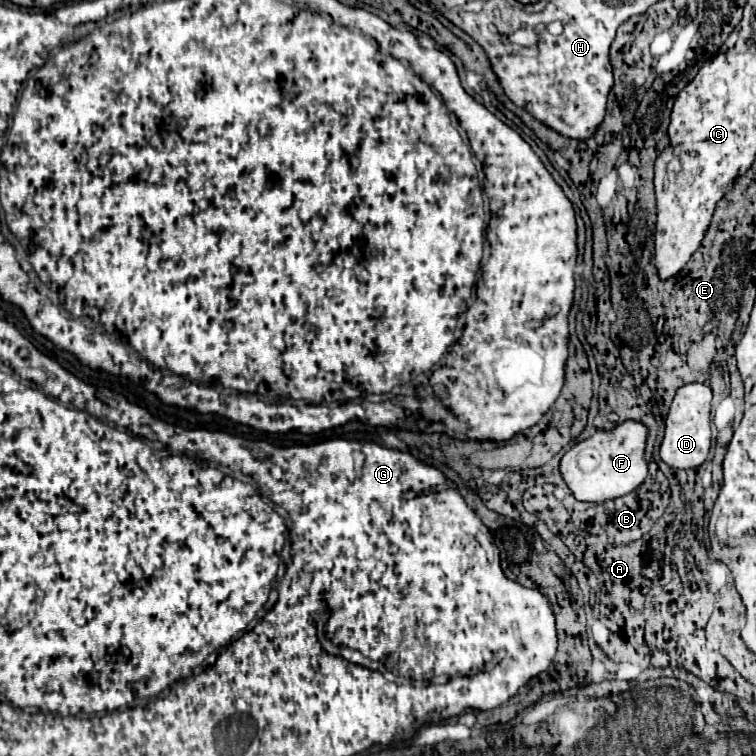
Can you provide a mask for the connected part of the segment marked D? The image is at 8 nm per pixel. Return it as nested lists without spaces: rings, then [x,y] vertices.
[[[684,384],[678,388],[670,412],[666,416],[666,430],[660,444],[660,458],[672,468],[700,466],[710,452],[710,404],[712,390],[706,384]]]

